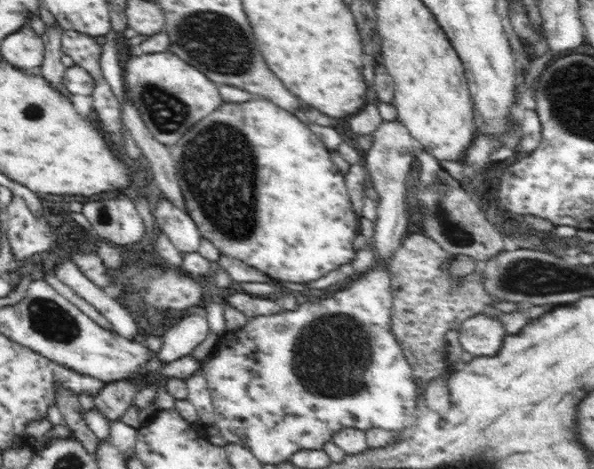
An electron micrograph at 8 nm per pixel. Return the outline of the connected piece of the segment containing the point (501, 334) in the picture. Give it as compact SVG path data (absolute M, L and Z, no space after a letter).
M477 313L458 327L461 347L475 358L494 356L507 336L499 318Z

